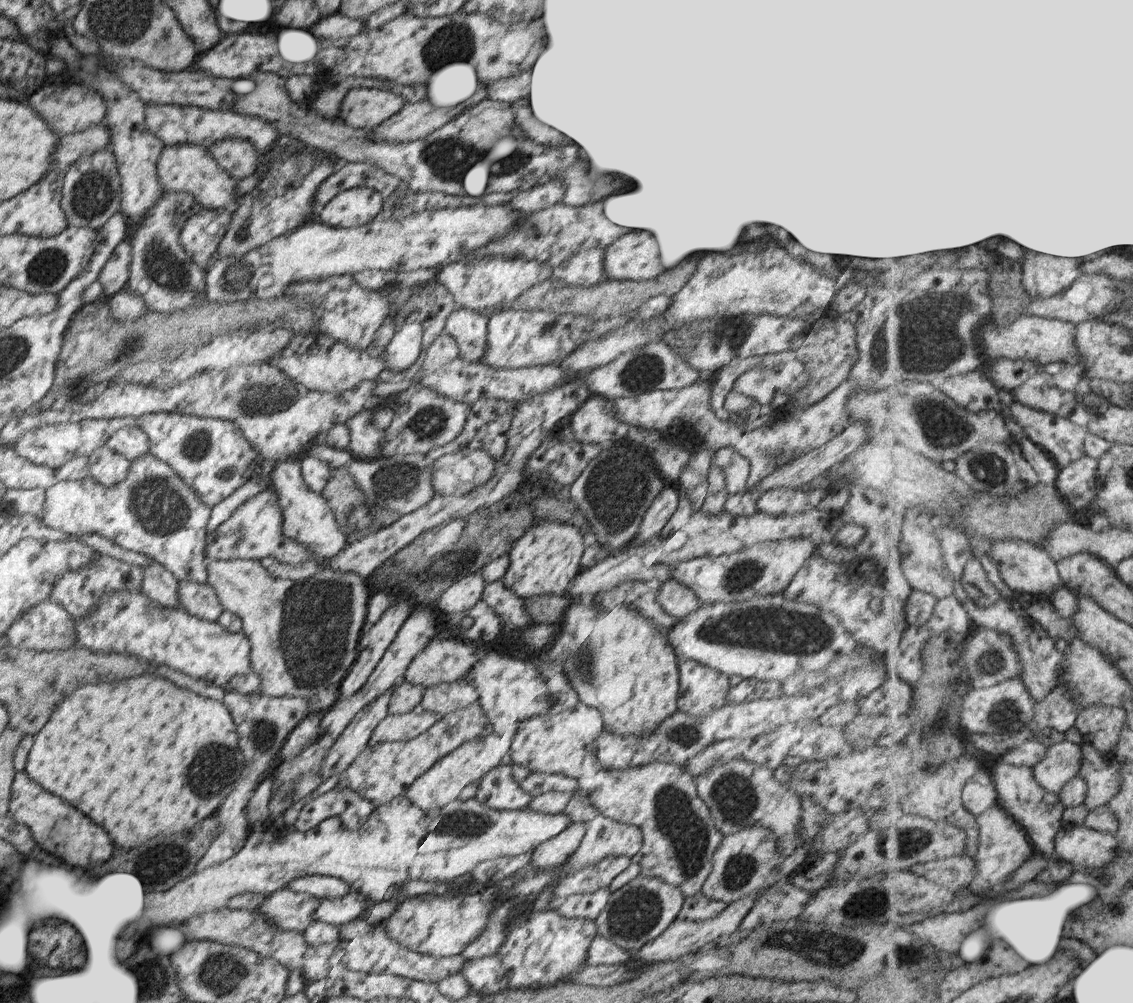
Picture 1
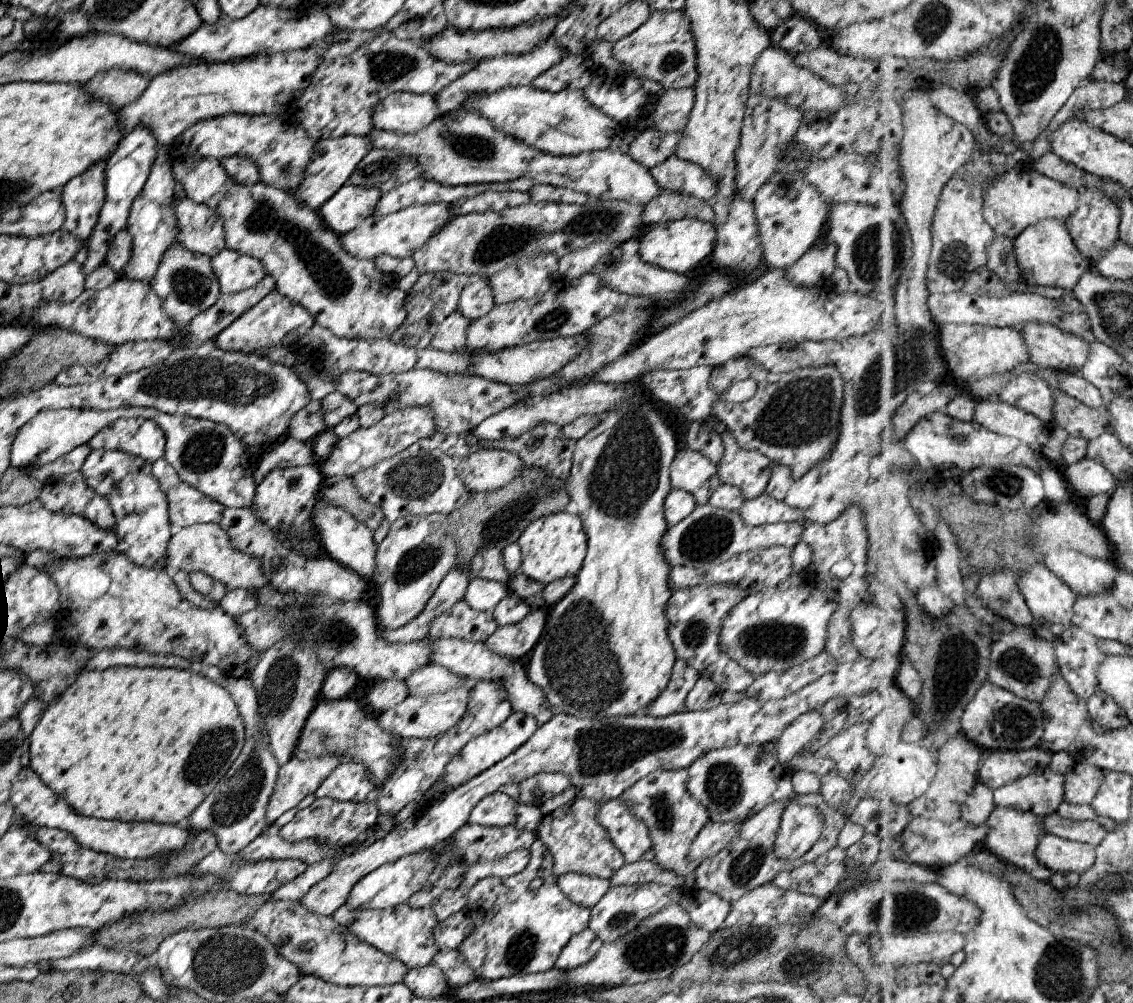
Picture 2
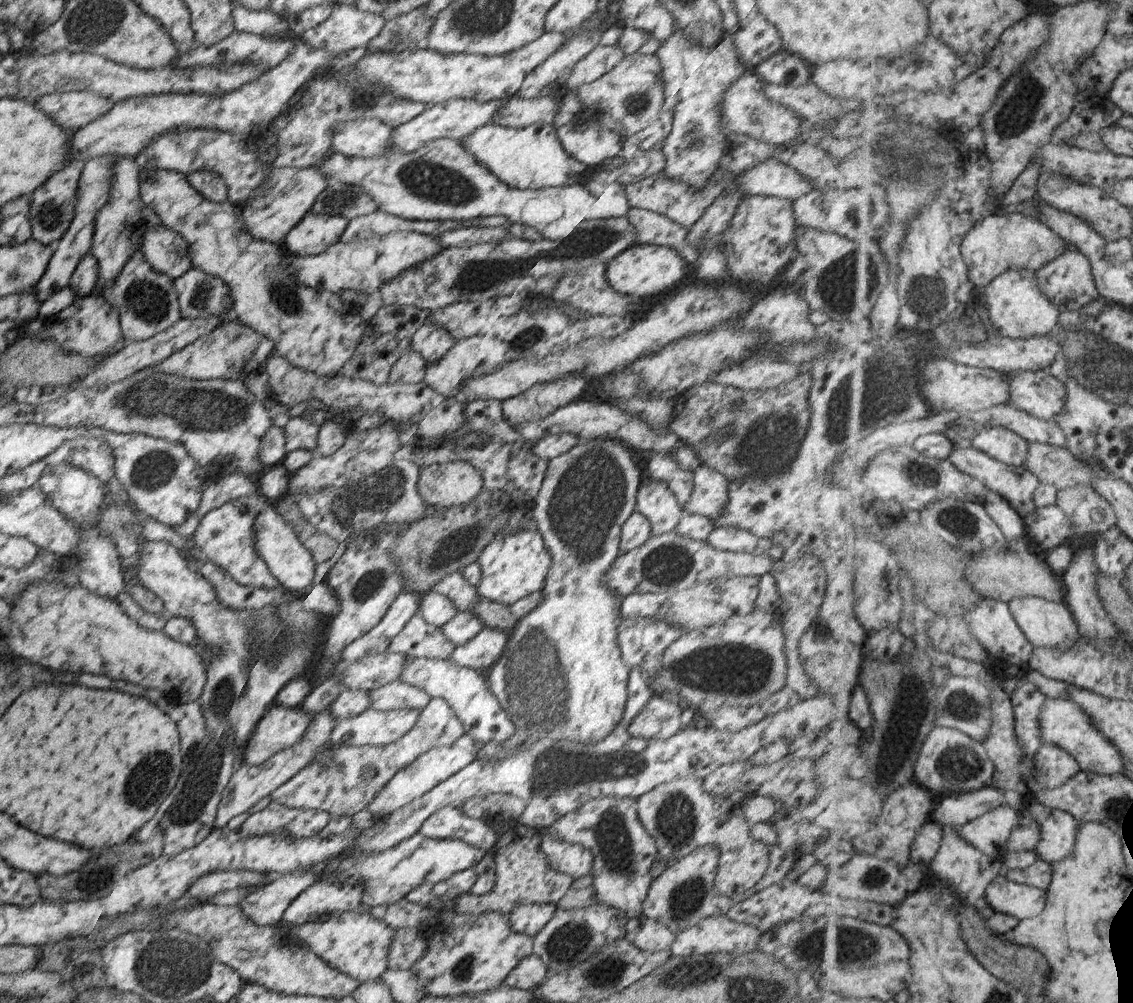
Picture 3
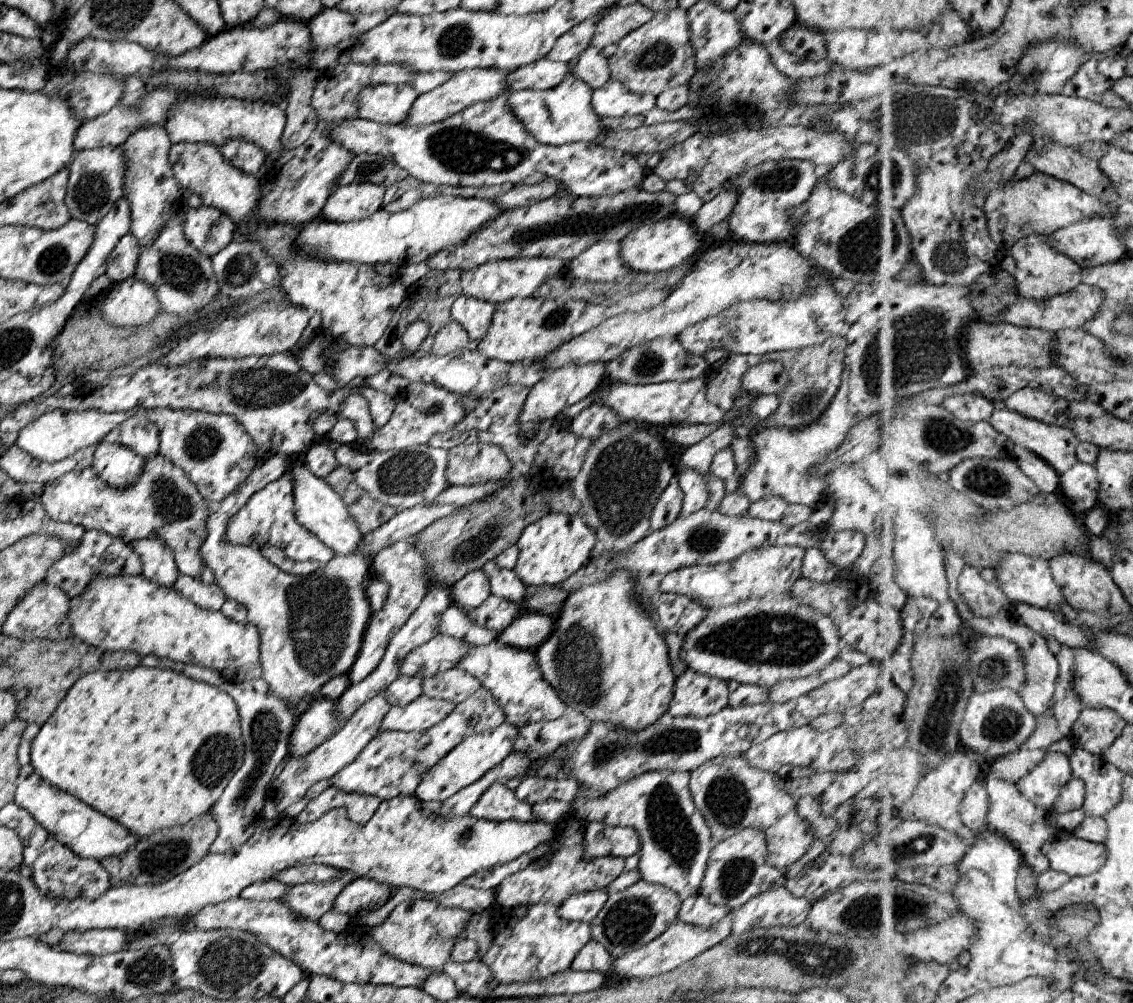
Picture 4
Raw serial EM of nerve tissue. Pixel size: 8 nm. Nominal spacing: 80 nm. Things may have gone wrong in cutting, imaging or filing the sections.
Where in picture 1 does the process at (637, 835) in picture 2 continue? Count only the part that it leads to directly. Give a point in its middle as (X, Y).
(603, 837)

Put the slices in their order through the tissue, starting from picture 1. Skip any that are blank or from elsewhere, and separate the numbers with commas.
1, 4, 3, 2

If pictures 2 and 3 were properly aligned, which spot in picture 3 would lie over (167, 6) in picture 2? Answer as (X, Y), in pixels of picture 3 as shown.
(140, 27)

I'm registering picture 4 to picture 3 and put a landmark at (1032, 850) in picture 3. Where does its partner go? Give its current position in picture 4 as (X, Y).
(1083, 806)

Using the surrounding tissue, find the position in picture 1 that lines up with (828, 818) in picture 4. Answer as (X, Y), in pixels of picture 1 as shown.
(834, 809)

